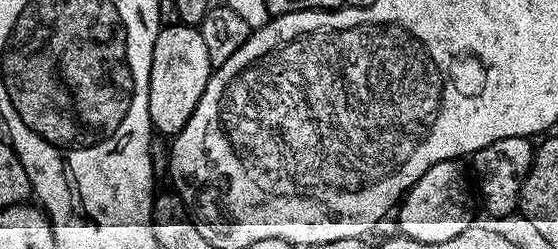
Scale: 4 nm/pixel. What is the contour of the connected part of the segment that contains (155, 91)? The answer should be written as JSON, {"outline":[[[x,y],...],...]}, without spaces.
{"outline":[[[184,23],[172,26],[163,26],[158,36],[155,37],[154,51],[151,57],[150,72],[150,118],[155,131],[160,131],[167,136],[174,136],[187,124],[190,116],[205,91],[213,65],[207,55],[206,44],[203,43],[202,34],[197,27],[187,26]]]}

